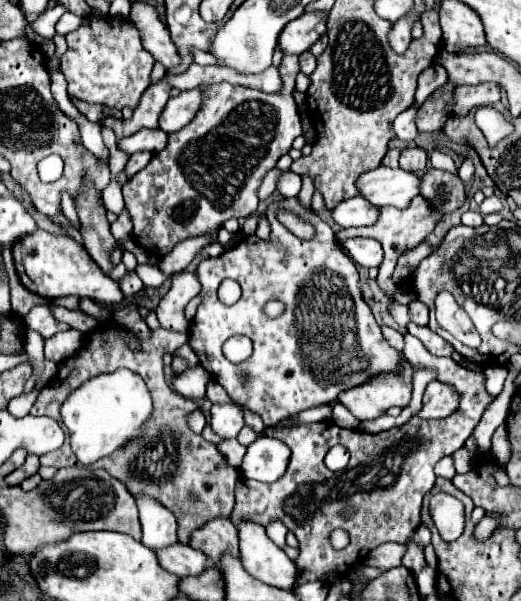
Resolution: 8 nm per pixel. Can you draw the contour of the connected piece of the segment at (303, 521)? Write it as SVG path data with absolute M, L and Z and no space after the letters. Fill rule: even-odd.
M410 332L404 334L404 342L406 360L412 366L434 368L436 380L458 392L460 404L456 412L442 420L412 418L408 424L382 434L340 428L332 420L268 430L268 436L286 442L292 450L286 474L274 484L254 482L242 476L238 478L232 522L238 524L240 520L254 520L264 526L270 518L282 520L298 538L300 554L294 562L298 568L296 578L300 578L302 584L316 580L334 582L334 578L342 578L350 566L364 560L370 550L384 542L400 542L408 546L402 565L412 570L414 575L426 566L424 552L420 546L412 544L412 536L420 526L422 498L432 490L436 480L434 464L464 446L466 438L480 422L482 412L494 398L484 390L486 376L482 372L470 372L452 358L432 356ZM334 444L342 444L350 452L348 468L340 472L332 472L324 466L324 456ZM318 518L322 518L322 526ZM336 528L346 530L350 536L350 544L342 550L334 550L330 544L330 532ZM320 534L322 540L318 540L318 548L322 548L322 552L314 552L314 538L320 538Z

